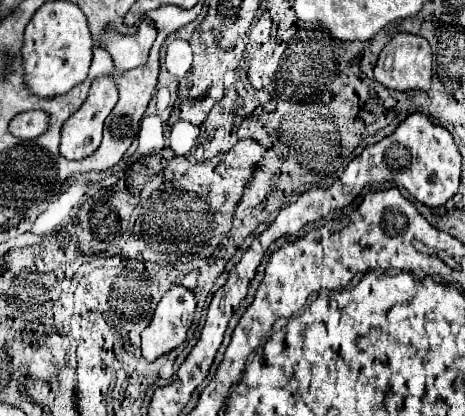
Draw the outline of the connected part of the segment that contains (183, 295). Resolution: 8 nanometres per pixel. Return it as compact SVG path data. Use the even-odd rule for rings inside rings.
M172 286L158 302L152 322L142 332L142 356L148 362L178 348L194 320L196 298L184 286Z

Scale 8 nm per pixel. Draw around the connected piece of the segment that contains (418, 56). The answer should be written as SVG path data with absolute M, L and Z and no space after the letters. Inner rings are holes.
M396 34L380 52L378 56L378 64L374 68L374 78L386 86L386 88L394 88L394 90L430 90L430 78L432 78L432 52L430 52L430 44L426 38L416 36L416 34Z

